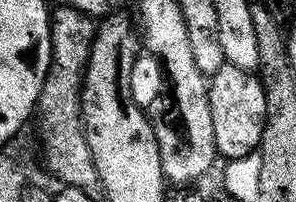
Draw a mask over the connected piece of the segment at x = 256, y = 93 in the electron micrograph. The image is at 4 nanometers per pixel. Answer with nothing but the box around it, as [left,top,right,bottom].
[210,64,266,159]

